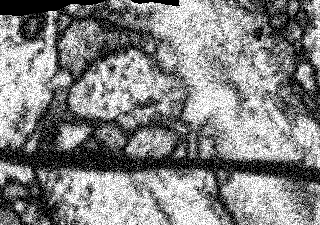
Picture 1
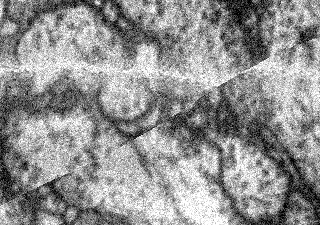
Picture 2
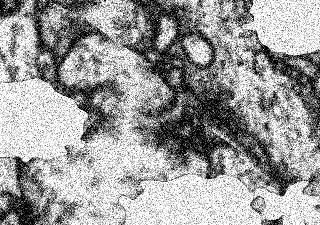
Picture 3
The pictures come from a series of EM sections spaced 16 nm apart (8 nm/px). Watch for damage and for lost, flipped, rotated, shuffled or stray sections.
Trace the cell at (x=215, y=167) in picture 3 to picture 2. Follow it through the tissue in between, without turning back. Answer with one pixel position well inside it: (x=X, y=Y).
(x=259, y=187)

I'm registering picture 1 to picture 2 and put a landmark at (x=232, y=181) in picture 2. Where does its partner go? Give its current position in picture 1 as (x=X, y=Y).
(x=230, y=197)

